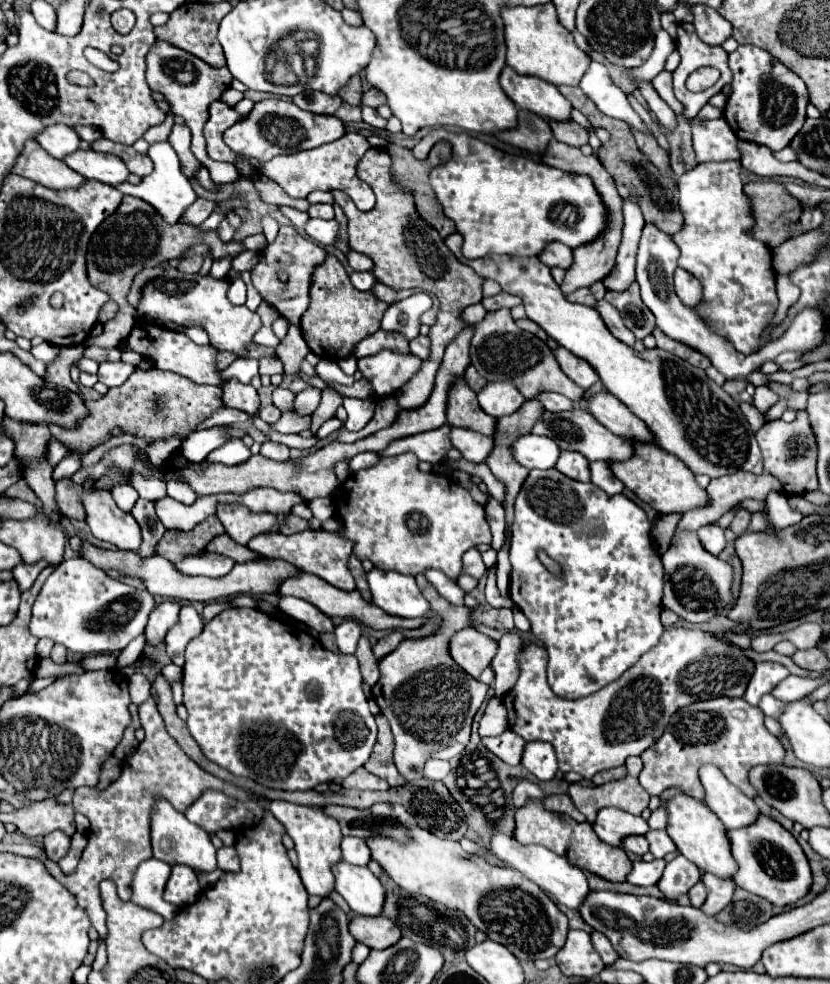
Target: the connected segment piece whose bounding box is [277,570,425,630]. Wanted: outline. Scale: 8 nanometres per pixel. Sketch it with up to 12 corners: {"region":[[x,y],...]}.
{"region":[[297,570],[279,596],[295,596],[323,614],[351,618],[375,630],[417,628],[365,602],[357,590],[339,590]]}

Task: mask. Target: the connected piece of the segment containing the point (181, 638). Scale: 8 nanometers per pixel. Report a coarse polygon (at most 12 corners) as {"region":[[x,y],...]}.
{"region":[[183,606],[179,622],[167,632],[167,654],[179,667],[189,640],[199,636],[203,620]]}

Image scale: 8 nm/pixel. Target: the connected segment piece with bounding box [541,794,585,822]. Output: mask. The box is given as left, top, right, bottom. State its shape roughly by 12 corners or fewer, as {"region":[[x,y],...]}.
{"region":[[551,794],[541,804],[551,812],[571,816],[585,822],[585,816],[575,808],[567,794]]}

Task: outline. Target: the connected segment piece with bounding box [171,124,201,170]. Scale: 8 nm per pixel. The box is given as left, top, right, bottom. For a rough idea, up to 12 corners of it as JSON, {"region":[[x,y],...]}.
{"region":[[175,124],[171,144],[181,168],[199,168],[191,152],[191,132],[185,124]]}

